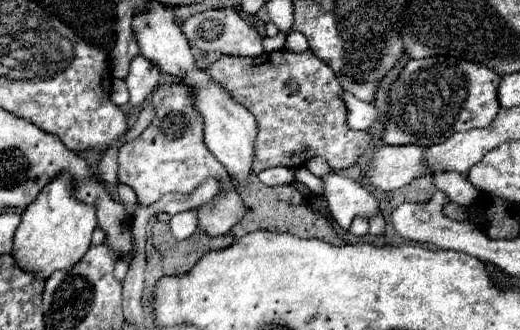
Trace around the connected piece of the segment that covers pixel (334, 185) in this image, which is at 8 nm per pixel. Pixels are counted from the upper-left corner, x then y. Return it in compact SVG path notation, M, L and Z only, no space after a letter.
M334 172L324 178L324 198L332 218L340 224L342 230L350 230L354 216L360 214L370 218L380 210L378 200L362 184Z

